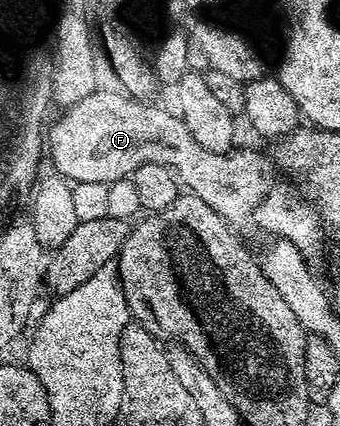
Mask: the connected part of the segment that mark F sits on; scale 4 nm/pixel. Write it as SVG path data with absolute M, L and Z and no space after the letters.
M97 89L91 95L86 95L84 99L78 99L77 102L70 104L70 107L74 109L75 115L71 115L71 123L67 123L67 127L63 127L63 131L59 131L59 143L55 143L55 148L49 151L49 159L59 159L59 166L63 167L63 178L70 181L72 184L88 183L89 181L97 181L98 183L105 183L108 185L115 185L118 179L134 176L135 170L141 165L146 163L156 163L157 165L165 165L170 167L174 174L179 176L179 182L190 194L201 197L201 201L205 201L205 205L209 205L209 209L213 209L218 213L222 219L226 219L232 227L236 229L242 229L244 227L247 231L264 231L267 237L274 237L277 239L288 239L297 245L297 249L304 253L310 253L315 246L319 243L319 231L321 232L321 220L318 211L311 206L310 202L302 194L294 195L281 180L275 176L275 167L262 155L259 151L239 151L239 149L232 149L226 154L209 152L208 149L203 149L201 145L197 143L196 138L186 127L186 123L183 118L180 118L178 114L173 113L170 115L167 111L158 111L155 107L146 107L146 102L136 101L130 94L124 93L122 90L116 89L116 91L103 91L103 89Z

